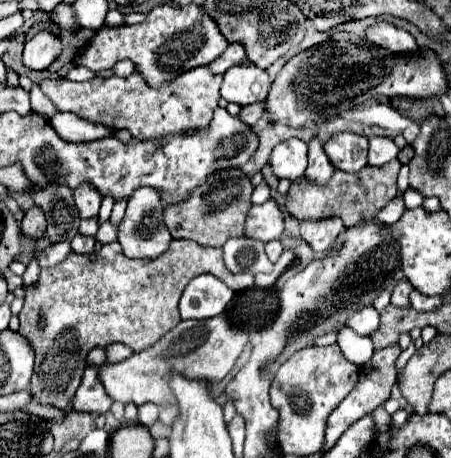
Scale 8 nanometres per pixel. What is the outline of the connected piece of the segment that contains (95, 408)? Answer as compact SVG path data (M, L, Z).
M100 365L86 367L82 383L72 401L72 409L84 411L84 413L96 413L96 415L102 415L110 409L112 399L106 395L98 373L100 373Z

